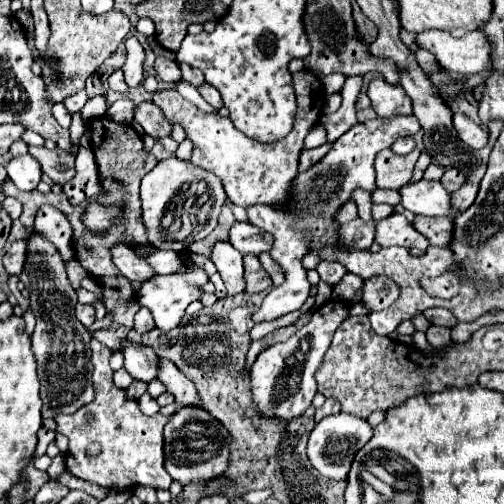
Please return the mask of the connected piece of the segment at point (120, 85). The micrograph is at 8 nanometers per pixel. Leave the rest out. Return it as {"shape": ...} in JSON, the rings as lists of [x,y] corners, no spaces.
{"shape":[[[114,71],[110,77],[108,77],[108,83],[110,83],[110,89],[118,91],[118,93],[124,93],[128,89],[128,85],[124,83],[124,77],[122,77],[122,71]]]}

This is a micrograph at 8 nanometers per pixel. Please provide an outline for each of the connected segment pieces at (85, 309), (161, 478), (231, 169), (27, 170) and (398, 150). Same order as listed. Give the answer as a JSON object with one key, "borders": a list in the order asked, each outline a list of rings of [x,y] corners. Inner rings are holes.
{"borders":[[[[76,305],[74,307],[74,311],[76,311],[76,319],[84,325],[84,327],[90,327],[92,323],[94,323],[94,307],[92,305]]],[[[92,337],[92,363],[94,363],[94,391],[96,397],[88,407],[82,407],[82,411],[74,415],[56,415],[56,431],[68,437],[68,453],[66,453],[66,469],[76,475],[78,479],[98,483],[106,489],[134,489],[138,485],[152,485],[168,489],[172,479],[164,471],[164,449],[162,449],[162,429],[168,423],[168,417],[162,413],[156,413],[152,417],[144,415],[136,401],[128,401],[124,397],[124,391],[118,389],[112,381],[112,367],[110,367],[110,355],[112,349],[108,349],[104,343]],[[92,415],[92,421],[86,417]],[[88,443],[100,443],[102,453],[98,457],[88,457],[84,451]]],[[[298,71],[292,75],[292,83],[298,103],[294,127],[278,143],[260,143],[256,139],[248,139],[232,125],[228,117],[208,115],[200,111],[194,103],[184,99],[174,87],[156,91],[152,103],[156,103],[162,109],[162,113],[172,125],[178,123],[186,129],[188,139],[194,143],[194,153],[190,163],[216,173],[222,179],[226,195],[234,205],[284,207],[292,197],[292,181],[298,175],[298,157],[302,153],[304,135],[308,135],[308,131],[314,127],[322,111],[322,85],[316,75],[312,75],[310,71]]],[[[32,155],[12,157],[6,165],[6,171],[8,171],[8,177],[12,179],[12,183],[22,191],[34,191],[42,177],[40,165],[36,163],[36,159],[32,159]]],[[[412,137],[396,139],[396,141],[390,145],[392,153],[396,153],[396,155],[408,155],[410,151],[414,151],[414,147],[416,147],[416,143],[414,143],[414,139],[412,139]]]]}

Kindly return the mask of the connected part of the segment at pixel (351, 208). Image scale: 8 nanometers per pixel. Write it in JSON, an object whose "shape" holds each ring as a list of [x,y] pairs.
{"shape":[[[346,201],[338,211],[336,211],[336,219],[340,221],[340,223],[348,223],[348,221],[352,221],[352,219],[356,219],[358,217],[358,213],[356,213],[356,205],[352,203],[352,201]]]}

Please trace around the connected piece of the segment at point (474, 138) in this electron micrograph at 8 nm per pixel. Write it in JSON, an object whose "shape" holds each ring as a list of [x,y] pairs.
{"shape":[[[454,113],[454,129],[458,131],[458,137],[472,149],[482,149],[488,143],[488,133],[476,125],[474,121],[470,121],[468,117],[464,117],[462,113]]]}

